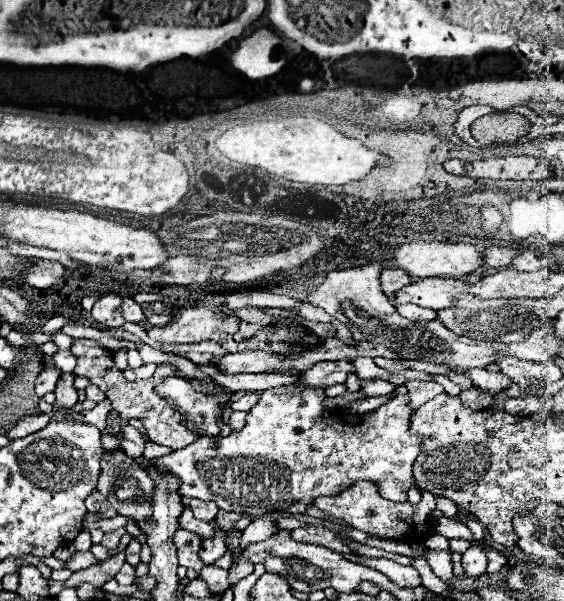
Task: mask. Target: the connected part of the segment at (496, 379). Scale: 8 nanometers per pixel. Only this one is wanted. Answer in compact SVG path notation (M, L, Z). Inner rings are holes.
M455 368L455 370L467 372L467 374L471 376L473 384L479 386L481 390L487 390L489 394L499 394L499 392L507 390L507 388L513 384L513 382L511 382L505 374L501 374L501 372L493 374L493 372L487 372L487 370L483 370L483 368L475 368L475 370L461 370L461 368Z

